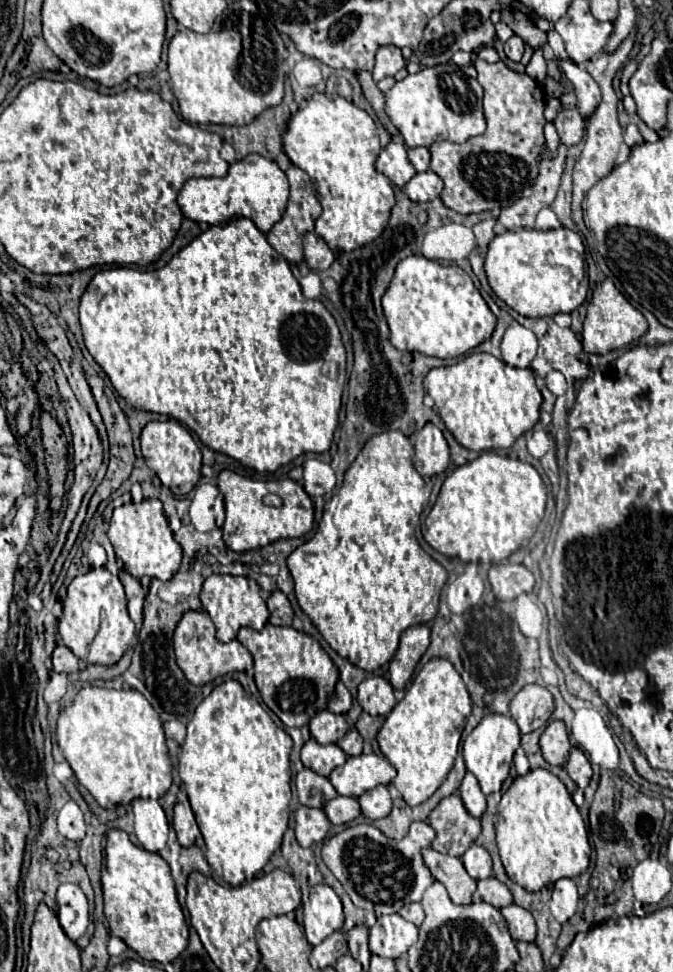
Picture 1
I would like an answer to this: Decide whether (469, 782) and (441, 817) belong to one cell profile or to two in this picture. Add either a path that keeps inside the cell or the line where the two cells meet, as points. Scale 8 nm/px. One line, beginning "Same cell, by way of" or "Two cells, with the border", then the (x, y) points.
Two cells, with the border (458, 794), (461, 798), (461, 801), (463, 801), (465, 809), (467, 809), (467, 813), (471, 815), (471, 817), (481, 820)

